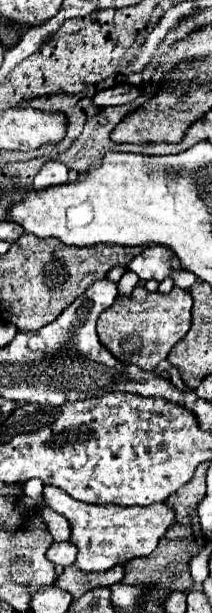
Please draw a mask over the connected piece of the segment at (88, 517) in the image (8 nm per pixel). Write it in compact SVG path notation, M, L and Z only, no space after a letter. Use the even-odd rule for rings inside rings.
M45 486L43 500L71 522L69 540L79 550L75 566L79 566L79 570L83 572L105 572L117 564L127 564L133 558L149 556L157 548L169 526L175 524L175 514L165 502L151 506L83 504L55 486Z

